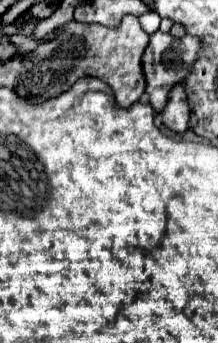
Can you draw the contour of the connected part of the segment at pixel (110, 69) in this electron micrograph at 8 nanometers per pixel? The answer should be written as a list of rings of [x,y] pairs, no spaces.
[[[124,17],[124,21],[120,23],[120,27],[116,29],[108,29],[102,27],[98,23],[78,23],[78,21],[70,21],[62,27],[58,27],[56,35],[38,45],[32,55],[28,55],[28,63],[26,63],[26,71],[20,75],[20,83],[16,85],[16,95],[20,99],[28,99],[34,103],[44,103],[46,99],[58,97],[60,93],[64,93],[66,89],[70,89],[78,79],[82,77],[98,77],[104,83],[110,85],[110,89],[114,91],[114,99],[118,107],[130,107],[132,103],[136,103],[140,99],[140,95],[146,89],[146,81],[144,81],[144,73],[142,73],[142,53],[148,45],[148,35],[144,33],[144,29],[138,23],[138,17]]]

